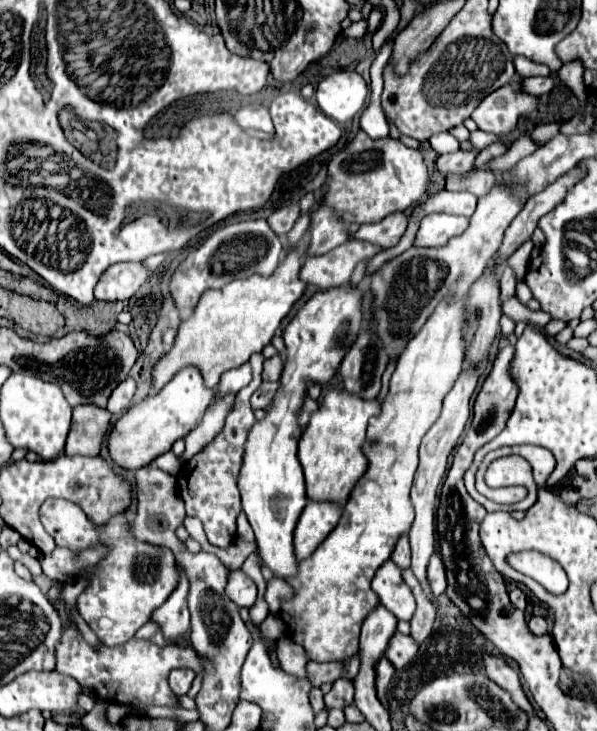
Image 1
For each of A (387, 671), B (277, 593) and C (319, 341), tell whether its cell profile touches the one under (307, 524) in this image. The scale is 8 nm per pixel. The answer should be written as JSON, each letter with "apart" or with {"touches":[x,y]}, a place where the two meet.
{"A":"apart","B":"apart","C":{"touches":[293,531]}}

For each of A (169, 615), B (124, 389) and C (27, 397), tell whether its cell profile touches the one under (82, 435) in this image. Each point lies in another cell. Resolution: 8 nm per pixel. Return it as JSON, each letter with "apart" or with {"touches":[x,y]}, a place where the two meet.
{"A":"apart","B":{"touches":[109,412]},"C":{"touches":[68,430]}}

